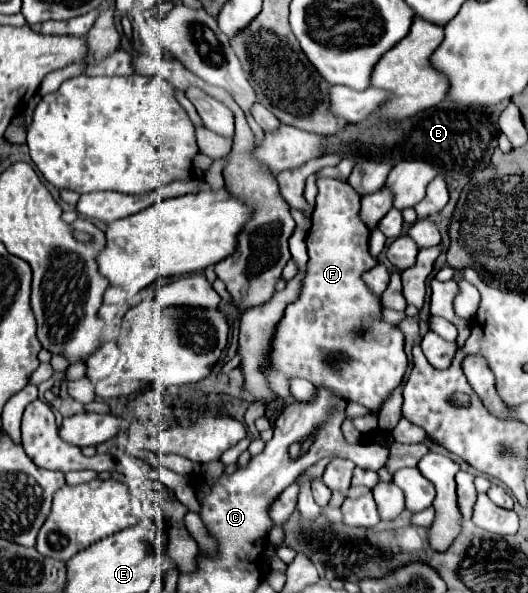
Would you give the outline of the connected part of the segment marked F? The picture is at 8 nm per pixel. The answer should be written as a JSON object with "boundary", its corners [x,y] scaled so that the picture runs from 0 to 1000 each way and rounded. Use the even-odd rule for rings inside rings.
{"boundary":[[[602,300],[602,331],[598,351],[591,358],[591,384],[583,391],[583,449],[572,472],[568,496],[561,509],[549,509],[538,523],[534,540],[523,546],[523,560],[515,567],[515,594],[508,597],[508,644],[523,668],[549,671],[545,641],[564,634],[587,641],[595,651],[617,651],[636,664],[655,668],[655,675],[670,675],[689,681],[701,691],[716,691],[735,664],[758,648],[765,637],[773,604],[765,597],[765,567],[758,553],[742,546],[727,546],[720,540],[720,503],[701,492],[701,486],[686,476],[686,459],[708,452],[716,438],[697,425],[697,398],[701,388],[678,364],[682,358],[682,327],[659,310],[629,300]],[[689,553],[686,567],[674,567],[674,556]]]}

